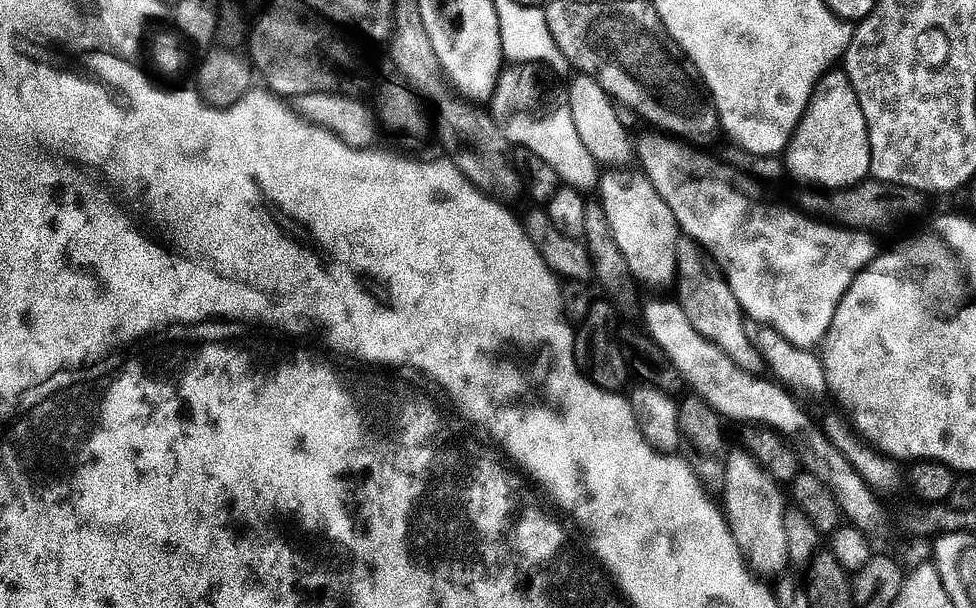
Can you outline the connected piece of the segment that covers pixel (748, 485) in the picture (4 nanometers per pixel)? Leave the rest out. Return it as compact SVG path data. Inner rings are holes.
M741 450L729 455L722 495L722 511L732 527L740 552L752 570L761 578L783 577L789 571L787 568L790 568L786 540L786 518L790 508L784 505L785 489L757 462L751 452Z

